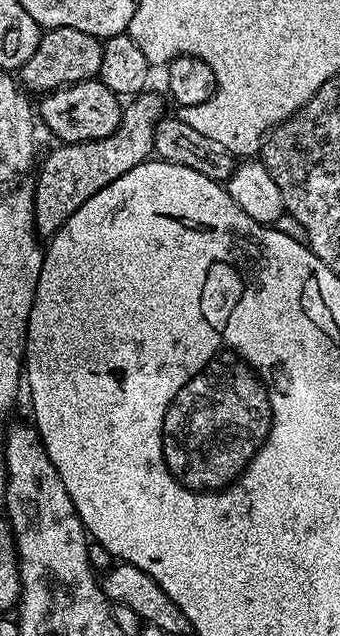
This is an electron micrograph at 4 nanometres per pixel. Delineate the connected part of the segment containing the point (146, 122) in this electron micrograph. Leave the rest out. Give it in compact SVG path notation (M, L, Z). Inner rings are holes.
M152 91L138 93L124 106L121 123L111 135L74 145L61 143L56 146L58 149L46 155L33 185L33 218L42 238L52 237L95 191L103 191L107 183L115 183L115 179L131 171L131 167L139 167L139 163L150 160L155 131L167 113L166 98L162 97Z

